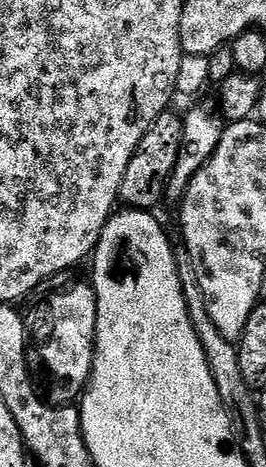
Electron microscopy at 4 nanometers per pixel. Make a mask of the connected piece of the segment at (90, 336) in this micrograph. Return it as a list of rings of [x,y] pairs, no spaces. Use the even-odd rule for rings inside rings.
[[[83,282],[53,295],[48,300],[47,331],[39,342],[39,354],[43,357],[48,372],[59,381],[59,386],[65,393],[75,396],[82,395],[86,390],[95,359],[97,300],[94,286]]]

